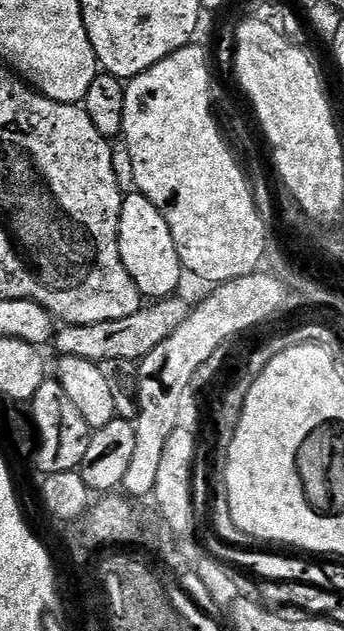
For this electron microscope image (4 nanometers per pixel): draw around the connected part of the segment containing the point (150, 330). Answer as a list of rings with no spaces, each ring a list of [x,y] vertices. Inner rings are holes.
[[[172,296],[150,303],[151,309],[140,308],[136,314],[126,314],[121,320],[109,320],[92,326],[68,325],[63,334],[67,341],[66,353],[73,358],[84,358],[90,362],[108,364],[107,362],[133,362],[138,363],[151,352],[163,340],[172,336],[182,322],[186,320],[189,306]]]

